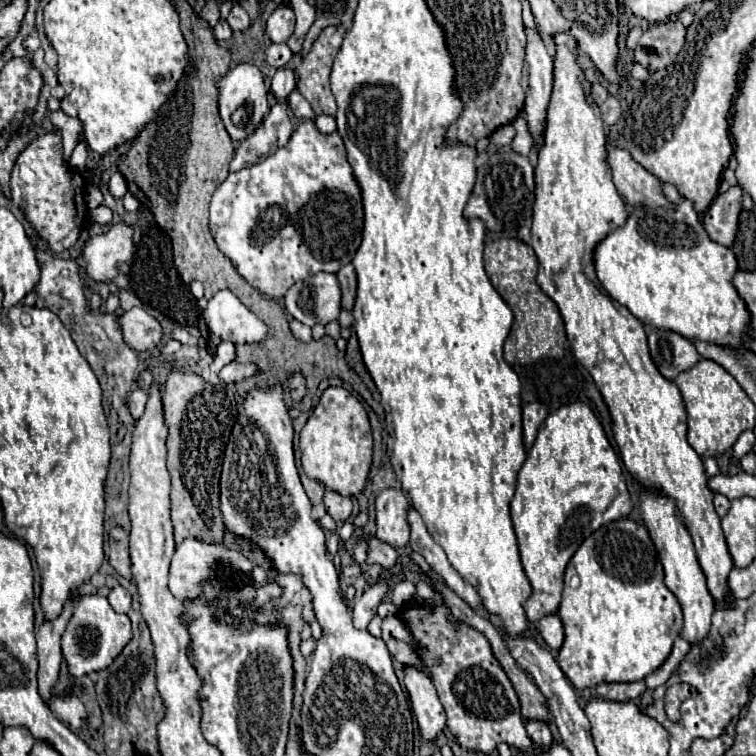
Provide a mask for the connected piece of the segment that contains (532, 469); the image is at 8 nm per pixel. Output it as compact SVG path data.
M585 403L563 405L541 423L537 439L533 447L527 451L527 459L517 473L515 495L511 499L511 517L519 541L521 563L533 585L533 595L525 603L525 613L531 623L557 611L563 591L563 571L573 553L579 549L579 545L601 525L631 513L633 503L629 491L625 499L625 487L627 485L623 479L619 459L589 405Z

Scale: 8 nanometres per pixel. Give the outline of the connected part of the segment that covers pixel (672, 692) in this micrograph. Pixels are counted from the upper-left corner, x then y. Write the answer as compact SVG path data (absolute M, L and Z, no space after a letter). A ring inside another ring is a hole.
M679 683L679 685L671 685L665 693L665 711L667 711L667 717L673 722L677 722L680 719L680 706L685 699L689 697L695 697L697 695L697 689L693 689L691 685L685 685L685 683Z

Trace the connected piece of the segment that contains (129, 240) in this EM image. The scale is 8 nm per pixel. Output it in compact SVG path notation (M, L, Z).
M113 223L107 233L91 237L83 245L87 273L95 281L111 281L117 277L123 263L133 259L133 227L129 223Z

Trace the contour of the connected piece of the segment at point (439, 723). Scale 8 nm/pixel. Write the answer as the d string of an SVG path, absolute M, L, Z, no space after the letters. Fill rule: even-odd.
M405 667L405 687L409 693L413 715L417 717L421 737L433 741L445 727L445 709L427 675L415 667Z

